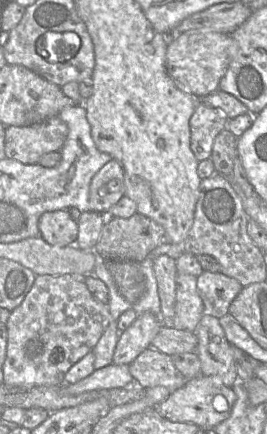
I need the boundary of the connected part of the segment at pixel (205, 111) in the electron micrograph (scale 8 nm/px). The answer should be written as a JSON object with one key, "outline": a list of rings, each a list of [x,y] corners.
{"outline":[[[201,100],[197,101],[190,118],[190,148],[198,161],[211,158],[214,139],[228,121],[220,110]]]}

